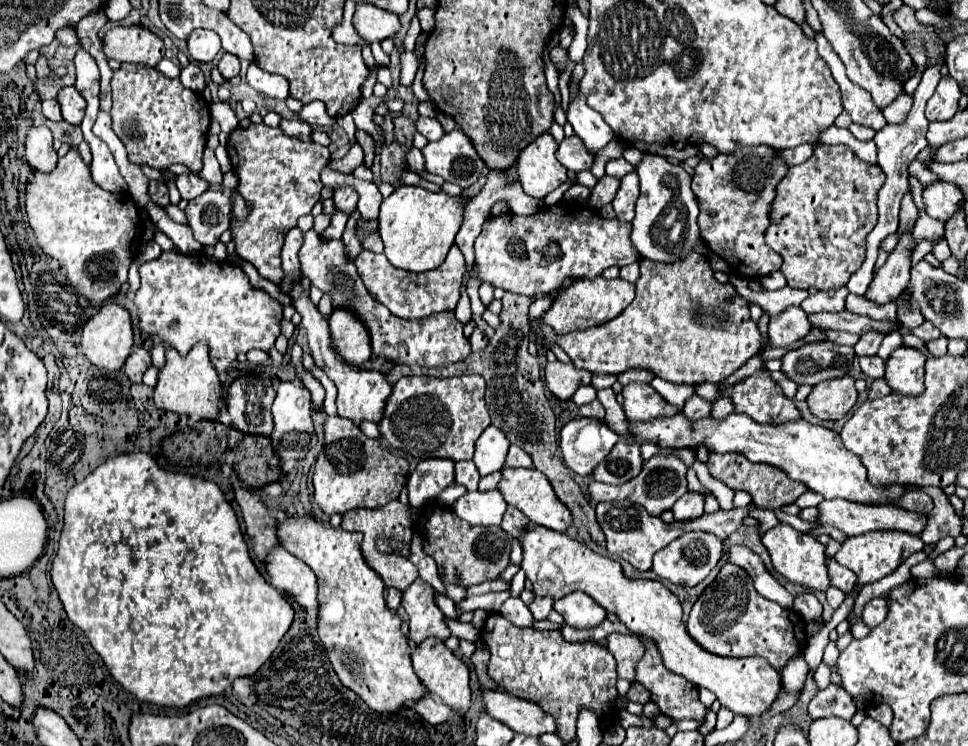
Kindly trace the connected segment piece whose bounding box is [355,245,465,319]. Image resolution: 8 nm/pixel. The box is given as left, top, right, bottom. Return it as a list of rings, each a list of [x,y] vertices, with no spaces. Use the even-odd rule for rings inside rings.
[[[453,245],[449,249],[445,261],[439,267],[425,271],[425,273],[409,273],[409,271],[397,269],[389,263],[389,259],[383,253],[371,253],[371,251],[363,251],[363,249],[355,257],[355,265],[357,265],[365,285],[369,287],[371,295],[375,295],[377,301],[381,301],[393,315],[397,315],[401,319],[421,319],[421,317],[427,317],[433,313],[455,309],[455,305],[459,301],[461,279],[465,273],[465,259],[457,245]]]

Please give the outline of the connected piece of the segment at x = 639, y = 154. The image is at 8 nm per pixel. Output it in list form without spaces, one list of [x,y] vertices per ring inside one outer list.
[[[627,147],[627,149],[623,151],[623,157],[625,157],[633,167],[637,167],[645,155],[647,155],[647,151],[641,151],[641,149],[635,149],[635,147]]]

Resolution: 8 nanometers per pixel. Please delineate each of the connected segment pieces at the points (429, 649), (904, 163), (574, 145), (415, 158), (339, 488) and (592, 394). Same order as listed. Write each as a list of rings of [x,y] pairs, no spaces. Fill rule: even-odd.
[[[429,637],[421,645],[417,645],[417,651],[411,655],[411,659],[413,659],[413,669],[419,677],[419,681],[423,683],[423,687],[427,689],[427,693],[433,695],[433,697],[439,697],[459,717],[465,717],[465,713],[471,707],[471,689],[469,689],[469,669],[467,669],[467,665],[459,657],[455,657],[445,647],[443,641],[435,639],[435,637]]]
[[[945,53],[939,57],[939,61],[935,65],[931,65],[931,67],[925,69],[923,79],[921,79],[921,83],[919,83],[919,87],[915,91],[913,109],[911,109],[907,121],[903,125],[885,125],[881,131],[877,131],[877,135],[873,139],[875,145],[877,145],[877,149],[879,149],[879,157],[877,157],[879,159],[879,167],[885,171],[887,181],[885,181],[885,185],[879,191],[879,203],[877,203],[879,205],[879,223],[875,225],[875,229],[867,237],[867,257],[865,257],[865,263],[861,265],[861,269],[855,275],[851,275],[851,279],[847,283],[847,289],[853,291],[853,293],[857,293],[857,295],[863,295],[867,291],[869,283],[871,283],[873,265],[875,265],[877,255],[879,255],[879,243],[885,237],[889,237],[889,235],[893,235],[897,231],[897,225],[899,225],[899,205],[901,205],[901,199],[903,199],[903,195],[907,191],[907,185],[909,185],[907,183],[907,177],[909,177],[907,167],[917,157],[917,153],[923,147],[927,147],[925,133],[927,133],[927,127],[929,127],[929,119],[925,117],[925,103],[933,95],[939,79],[941,79],[941,67],[943,65],[945,65]],[[923,121],[925,121],[925,125],[923,125]]]
[[[571,135],[571,137],[565,137],[561,143],[559,143],[559,149],[557,149],[557,159],[563,167],[567,167],[569,171],[587,171],[591,169],[593,165],[593,157],[591,153],[583,147],[583,141],[577,137],[577,135]]]
[[[414,148],[407,154],[407,163],[412,172],[426,171],[424,157],[421,150]]]
[[[327,417],[325,419],[325,447],[317,457],[313,471],[313,487],[315,487],[315,503],[327,515],[343,515],[355,507],[379,509],[393,499],[399,499],[409,475],[407,459],[383,451],[377,439],[369,439],[361,433],[361,429],[351,423],[351,419],[343,417]]]
[[[581,385],[581,387],[575,391],[575,395],[573,395],[573,403],[575,403],[577,407],[581,407],[581,405],[593,401],[595,397],[597,397],[597,389],[595,389],[593,385]]]

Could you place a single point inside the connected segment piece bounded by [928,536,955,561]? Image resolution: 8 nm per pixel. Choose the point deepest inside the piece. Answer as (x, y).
(948, 542)

